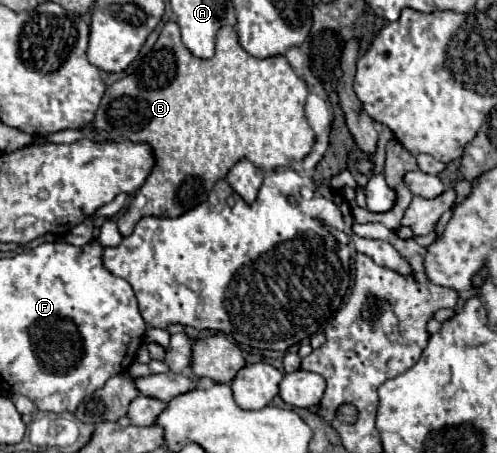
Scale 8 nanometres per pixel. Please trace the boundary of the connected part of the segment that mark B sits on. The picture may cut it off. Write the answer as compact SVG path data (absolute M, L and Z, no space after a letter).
M168 21L152 51L142 59L140 69L112 83L102 97L92 125L106 131L114 139L150 143L156 155L156 165L138 191L142 197L146 197L146 205L142 209L130 205L118 219L118 229L124 237L130 235L136 223L146 215L174 217L190 211L190 207L196 207L198 203L204 203L214 183L226 177L238 159L250 159L260 169L274 169L288 165L288 161L302 161L314 145L316 135L304 115L304 105L310 91L304 79L298 77L290 67L286 57L252 57L240 47L238 35L230 25L224 25L217 32L215 46L212 59L194 57L180 39L178 23Z

